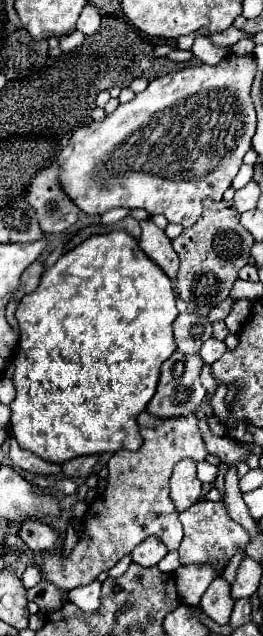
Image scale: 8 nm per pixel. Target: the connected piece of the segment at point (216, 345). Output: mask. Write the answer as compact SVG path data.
M210 337L210 339L202 345L202 349L200 349L200 357L204 359L204 363L212 365L216 359L220 359L220 357L224 355L224 351L226 351L224 341L220 341L220 339L216 339L216 337Z

